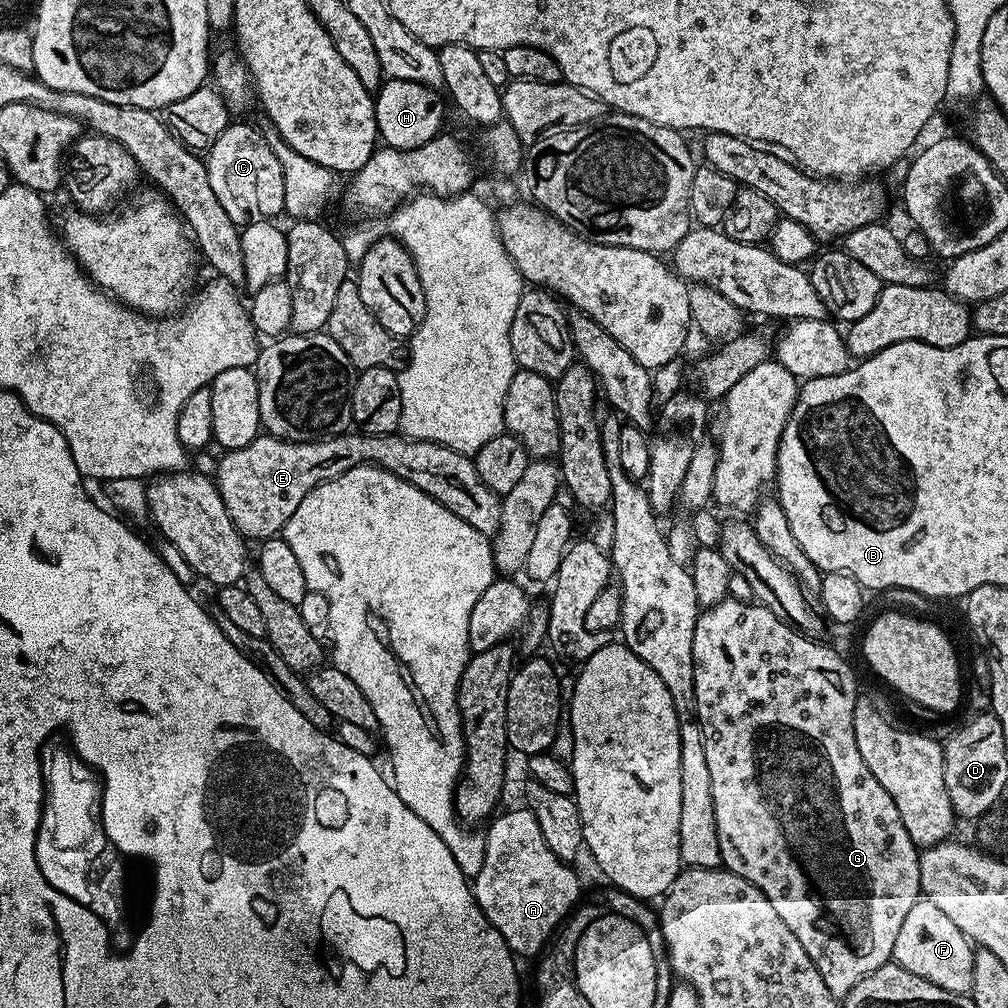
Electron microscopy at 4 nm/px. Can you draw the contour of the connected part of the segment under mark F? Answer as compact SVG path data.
M925 898L910 906L910 914L902 921L898 930L898 938L894 941L892 960L902 965L910 974L918 974L918 978L926 978L926 982L934 982L934 986L942 986L942 990L971 993L974 982L974 945L972 941L938 910L932 902Z

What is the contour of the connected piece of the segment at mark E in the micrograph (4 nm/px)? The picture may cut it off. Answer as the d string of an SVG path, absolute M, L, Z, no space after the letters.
M349 430L342 436L306 441L280 440L276 436L261 434L244 448L225 451L224 457L221 455L217 459L216 489L222 494L222 502L226 502L226 510L240 535L249 541L263 542L283 533L286 522L290 522L290 514L298 510L298 502L302 502L312 488L338 478L346 470L371 464L430 494L430 498L446 506L450 514L458 514L462 522L470 522L470 526L484 536L495 536L500 529L501 497L478 478L475 459L456 452L447 443L407 440L400 435L365 436L359 430Z

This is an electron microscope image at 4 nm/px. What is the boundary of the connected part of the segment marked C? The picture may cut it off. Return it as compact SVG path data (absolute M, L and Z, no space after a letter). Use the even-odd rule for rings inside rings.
M229 122L226 130L222 130L206 150L206 163L210 186L218 202L222 202L222 210L230 214L237 226L272 220L284 212L286 182L282 162L278 162L274 150L270 150L270 142L266 142L261 129Z

